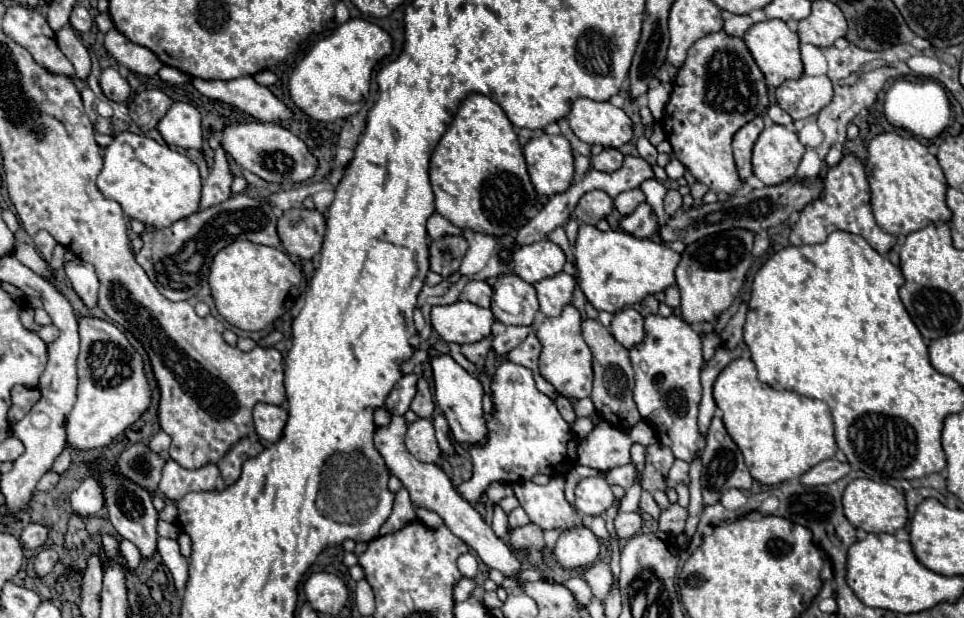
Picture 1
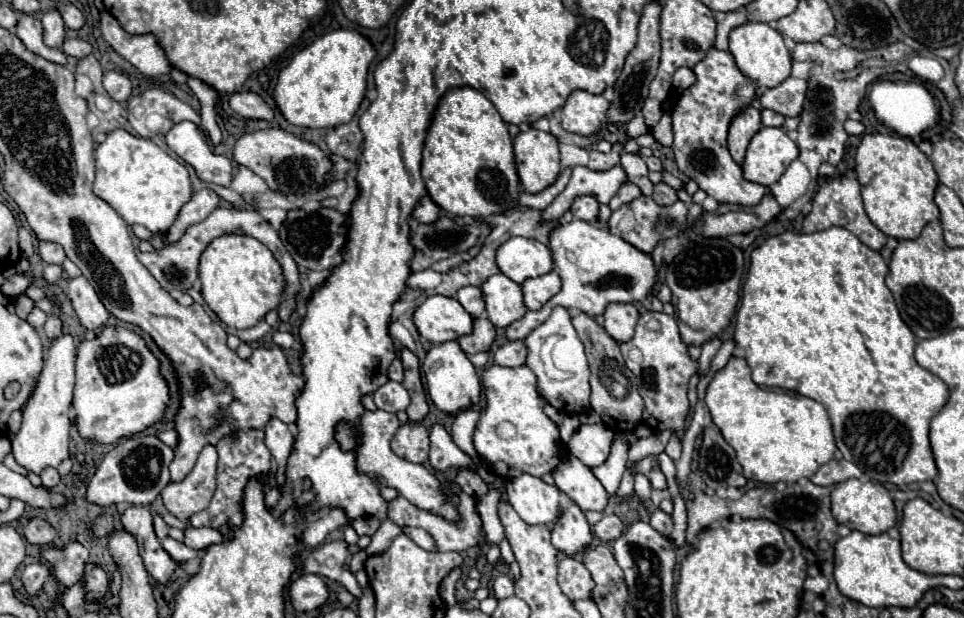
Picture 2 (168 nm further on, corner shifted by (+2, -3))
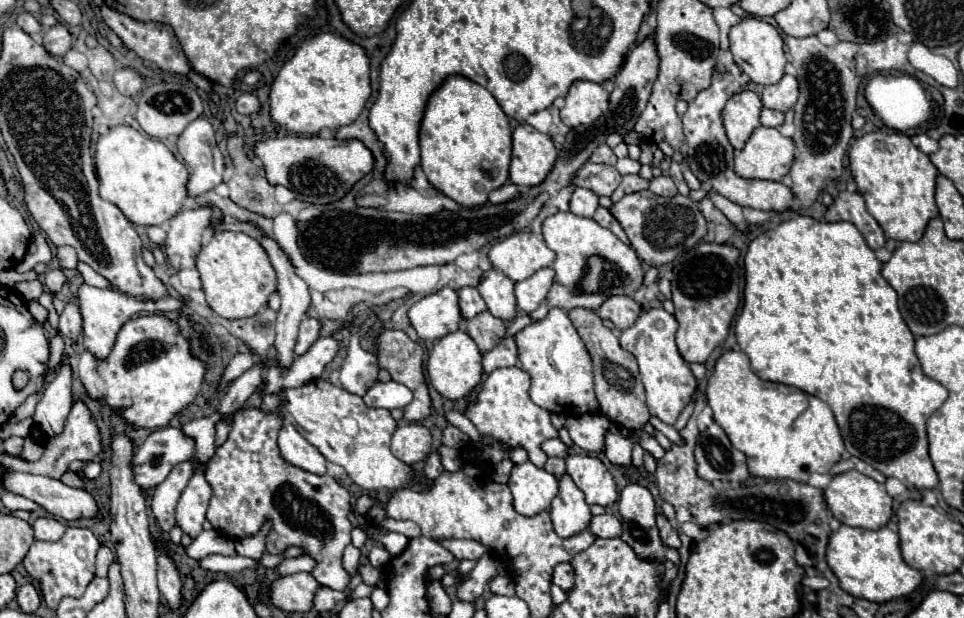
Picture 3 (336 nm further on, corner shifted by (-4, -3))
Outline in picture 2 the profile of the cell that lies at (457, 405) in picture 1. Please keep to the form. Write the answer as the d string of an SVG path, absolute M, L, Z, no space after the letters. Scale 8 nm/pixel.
M450 340L450 342L442 342L442 344L432 346L426 354L422 368L424 368L424 376L426 376L428 394L438 410L442 410L446 414L454 414L462 408L470 408L472 404L476 404L480 400L482 386L480 386L476 368L472 366L472 362L468 360L466 352L460 348L458 342Z

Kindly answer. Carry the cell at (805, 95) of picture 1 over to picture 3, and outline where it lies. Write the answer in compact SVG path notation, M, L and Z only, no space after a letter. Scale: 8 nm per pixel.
M786 74L778 84L772 84L772 86L764 88L764 92L762 92L762 104L766 108L786 112L792 106L796 106L798 94L800 94L800 84L796 82L794 76Z

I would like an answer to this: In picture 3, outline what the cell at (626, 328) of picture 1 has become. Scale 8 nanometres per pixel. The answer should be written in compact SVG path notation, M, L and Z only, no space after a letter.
M612 296L596 310L596 314L608 318L618 330L626 330L642 314L642 306L630 296Z

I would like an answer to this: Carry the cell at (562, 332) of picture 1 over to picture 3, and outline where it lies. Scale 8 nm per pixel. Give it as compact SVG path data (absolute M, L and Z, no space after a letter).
M550 308L544 320L532 322L522 332L518 332L516 344L522 368L532 376L530 398L534 404L558 416L582 416L600 412L594 394L592 360L588 358L588 350L580 334L576 334L576 328L562 308Z

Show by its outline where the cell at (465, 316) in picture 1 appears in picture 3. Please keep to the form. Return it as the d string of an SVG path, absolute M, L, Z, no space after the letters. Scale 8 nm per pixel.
M442 288L424 296L408 310L408 318L422 340L438 340L444 334L452 334L462 322L458 294L452 288Z

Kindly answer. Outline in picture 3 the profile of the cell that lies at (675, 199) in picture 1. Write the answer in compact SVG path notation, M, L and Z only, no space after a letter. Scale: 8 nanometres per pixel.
M660 176L660 178L654 178L650 182L650 190L656 194L656 196L666 196L666 198L672 198L678 194L676 190L676 184L670 176Z

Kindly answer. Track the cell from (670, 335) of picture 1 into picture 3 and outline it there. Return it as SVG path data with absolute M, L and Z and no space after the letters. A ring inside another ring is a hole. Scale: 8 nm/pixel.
M652 308L652 310L644 310L636 320L636 324L620 334L620 346L630 354L634 354L640 366L640 376L646 388L650 414L660 418L664 424L674 424L682 408L692 400L696 392L696 378L690 372L688 364L684 362L682 354L678 352L676 332L678 332L676 318L668 314L664 308ZM658 322L662 324L660 328L656 326Z

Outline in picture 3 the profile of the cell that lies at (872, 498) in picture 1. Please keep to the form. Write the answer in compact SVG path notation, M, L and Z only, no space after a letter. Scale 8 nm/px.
M856 470L834 476L832 482L824 488L824 498L826 498L826 506L832 512L832 516L846 526L878 530L878 528L886 526L892 518L892 498L886 492L884 484L878 484L876 480L864 476Z

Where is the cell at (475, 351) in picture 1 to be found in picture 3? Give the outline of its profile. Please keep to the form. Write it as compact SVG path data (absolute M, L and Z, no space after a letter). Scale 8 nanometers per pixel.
M488 310L478 314L476 318L468 320L468 336L476 342L476 346L480 348L482 354L486 354L488 350L492 350L492 346L496 346L506 332L506 326L500 318L494 318Z

